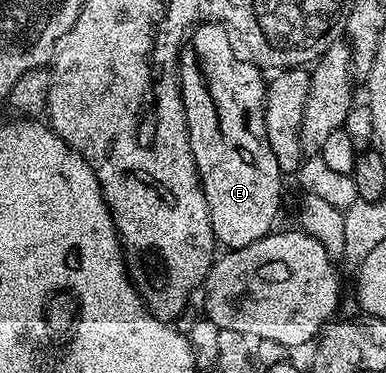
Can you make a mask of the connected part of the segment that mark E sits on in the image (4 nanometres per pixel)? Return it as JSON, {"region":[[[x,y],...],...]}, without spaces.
{"region":[[[201,22],[191,29],[190,35],[185,39],[180,49],[180,97],[184,103],[184,117],[188,123],[190,150],[196,163],[196,169],[200,171],[200,188],[206,194],[212,232],[216,235],[217,245],[224,247],[225,244],[225,249],[228,250],[250,246],[250,242],[258,242],[273,231],[275,224],[272,223],[275,222],[276,215],[280,212],[280,179],[282,179],[278,158],[274,158],[274,150],[270,150],[270,142],[266,138],[266,118],[264,117],[266,76],[263,76],[265,73],[251,59],[243,58],[244,60],[240,60],[239,54],[236,53],[237,45],[234,40],[234,45],[232,45],[231,39],[233,40],[233,37],[225,25],[219,22]]]}

